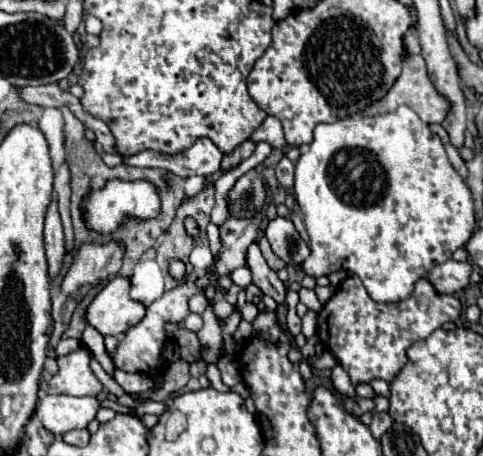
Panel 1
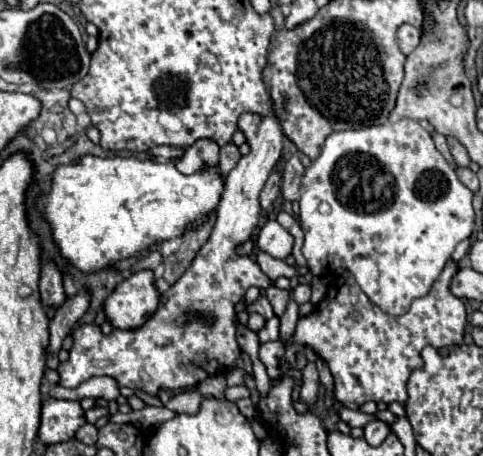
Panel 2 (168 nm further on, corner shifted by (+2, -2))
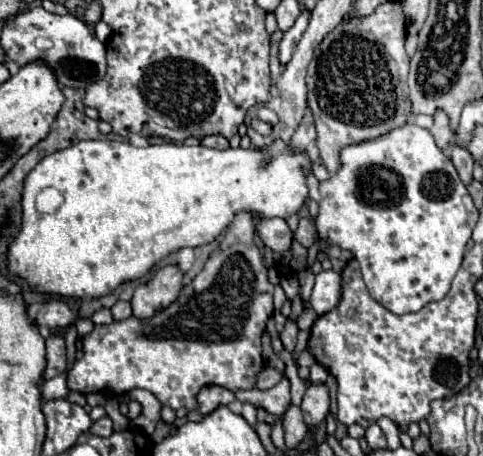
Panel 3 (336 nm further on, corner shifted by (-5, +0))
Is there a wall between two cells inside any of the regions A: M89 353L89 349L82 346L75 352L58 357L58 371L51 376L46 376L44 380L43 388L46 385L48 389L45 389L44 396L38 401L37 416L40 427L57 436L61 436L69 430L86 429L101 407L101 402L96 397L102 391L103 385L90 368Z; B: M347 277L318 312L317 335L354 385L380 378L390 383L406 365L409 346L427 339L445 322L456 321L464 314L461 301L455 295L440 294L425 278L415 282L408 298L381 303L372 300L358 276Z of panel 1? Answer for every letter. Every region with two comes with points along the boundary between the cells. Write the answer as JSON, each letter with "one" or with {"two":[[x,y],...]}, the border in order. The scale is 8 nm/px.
{"A":{"two":[[45,394],[71,395],[96,396]]},"B":"one"}

